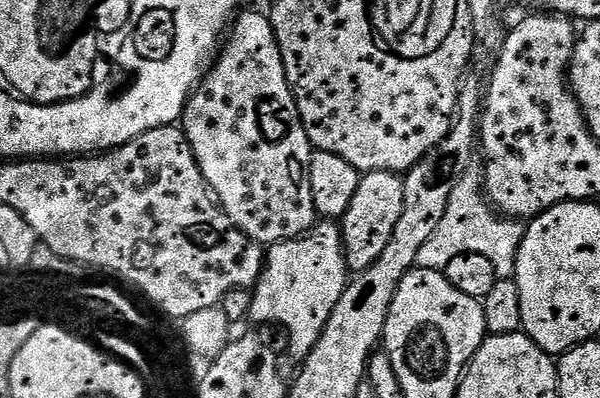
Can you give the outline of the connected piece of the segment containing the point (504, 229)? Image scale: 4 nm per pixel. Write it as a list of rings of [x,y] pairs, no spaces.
[[[471,168],[464,172],[464,176],[460,176],[460,180],[452,188],[444,217],[440,219],[436,232],[428,236],[424,248],[420,248],[417,269],[445,271],[446,266],[452,264],[456,256],[464,256],[464,252],[477,252],[487,260],[492,260],[492,268],[496,268],[499,279],[513,278],[516,272],[516,256],[520,252],[524,235],[526,226],[521,221],[499,214],[486,201],[483,171]]]

